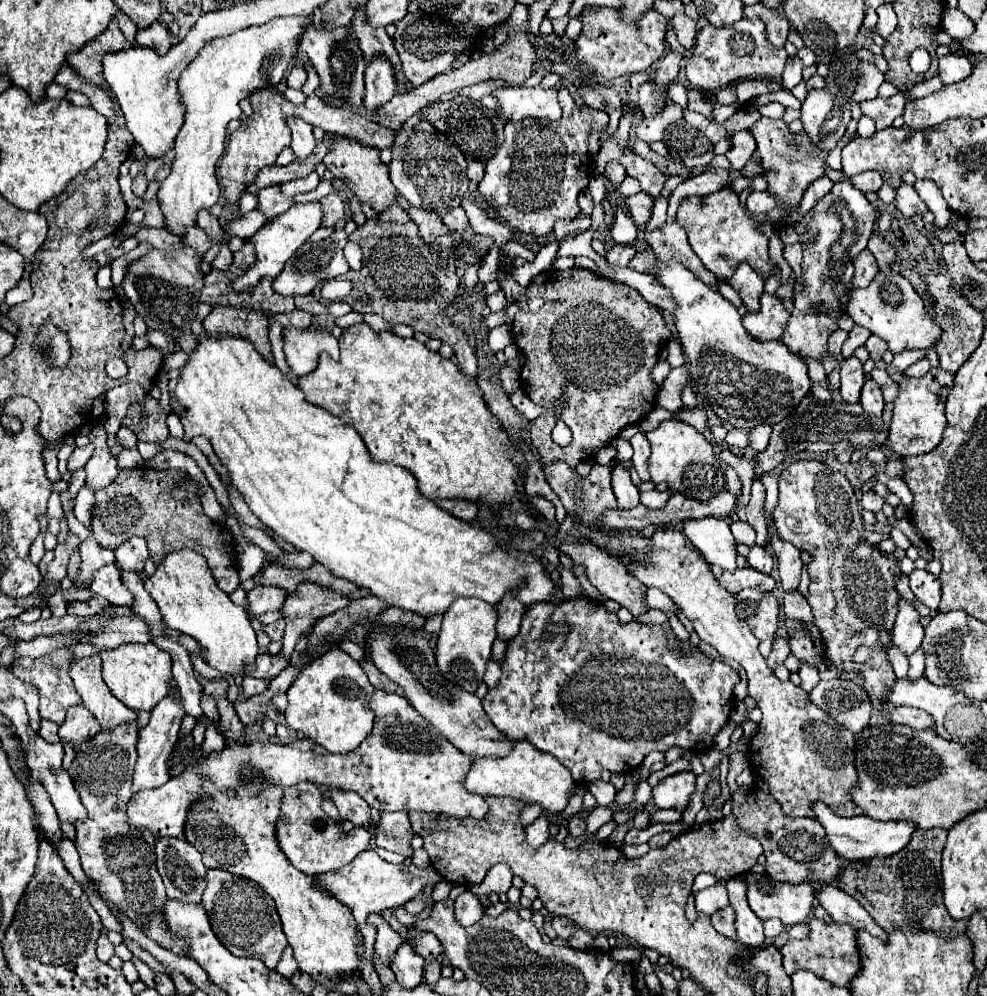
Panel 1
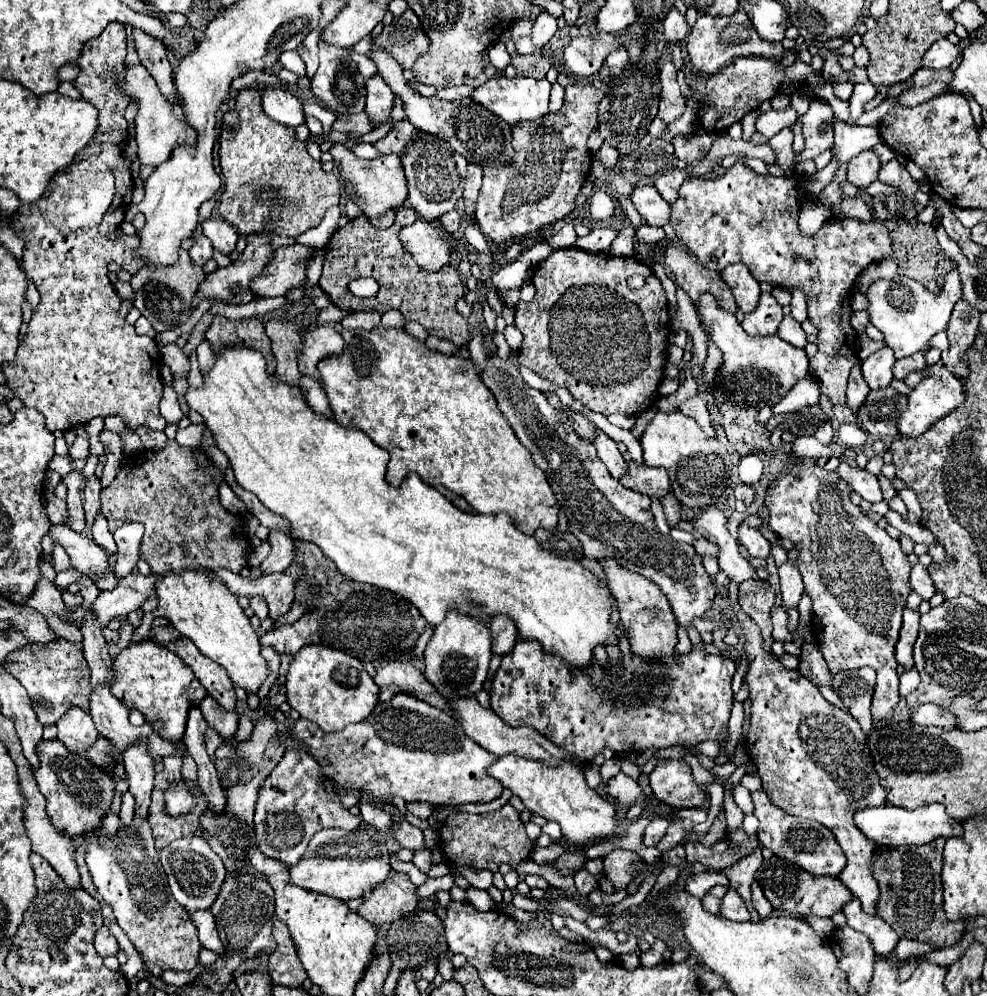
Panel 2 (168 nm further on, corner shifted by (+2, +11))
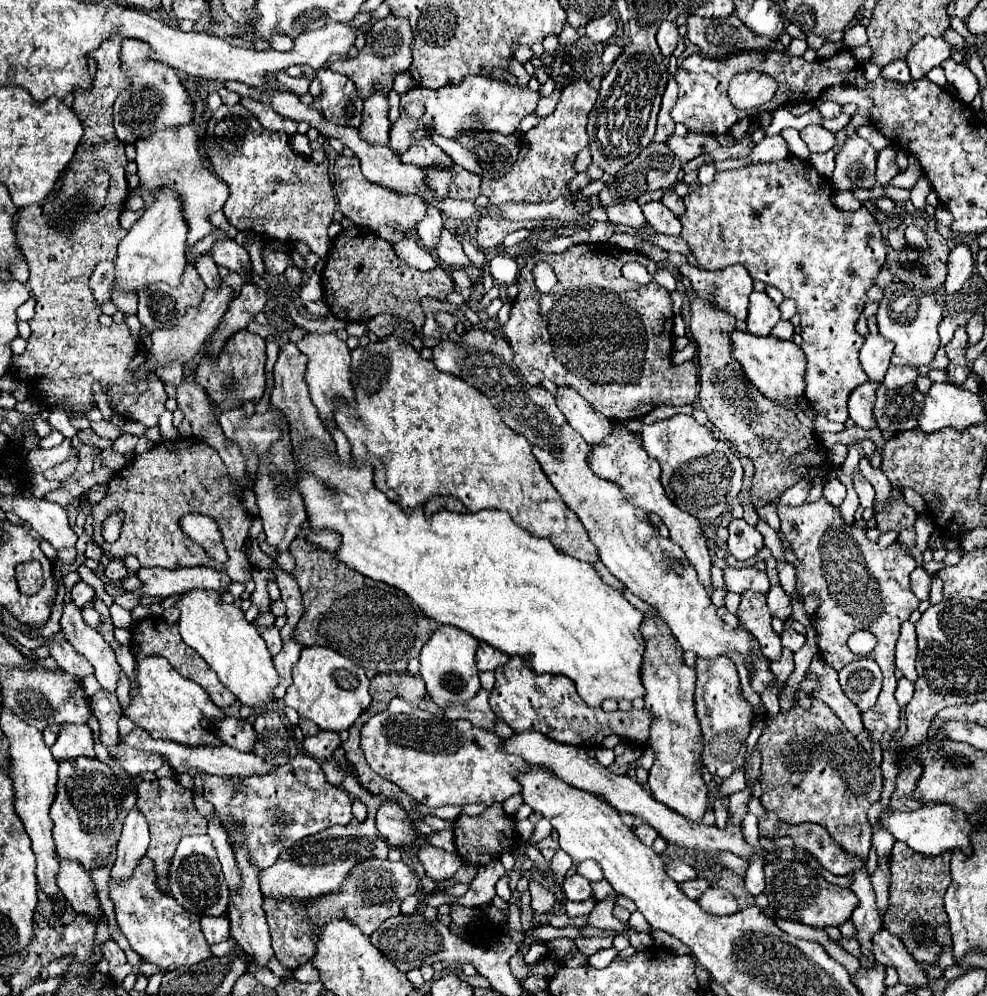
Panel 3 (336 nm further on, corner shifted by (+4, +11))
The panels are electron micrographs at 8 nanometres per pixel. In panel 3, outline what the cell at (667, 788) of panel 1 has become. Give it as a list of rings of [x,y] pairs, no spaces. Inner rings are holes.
[[[655,610],[641,622],[641,634],[645,638],[645,654],[641,664],[641,682],[645,688],[645,708],[653,714],[651,748],[655,750],[655,764],[649,770],[649,788],[655,800],[683,812],[683,816],[701,822],[707,812],[707,784],[701,778],[701,750],[703,738],[699,722],[695,720],[693,692],[695,670],[683,662],[683,648],[671,636],[669,626]]]

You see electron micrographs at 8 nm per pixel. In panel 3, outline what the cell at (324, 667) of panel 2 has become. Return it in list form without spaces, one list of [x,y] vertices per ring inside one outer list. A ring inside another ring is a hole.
[[[323,646],[303,648],[299,662],[293,666],[293,684],[287,688],[283,700],[287,706],[295,708],[301,718],[313,720],[321,730],[341,732],[347,730],[363,710],[369,708],[369,678],[365,676],[363,668],[335,650]]]

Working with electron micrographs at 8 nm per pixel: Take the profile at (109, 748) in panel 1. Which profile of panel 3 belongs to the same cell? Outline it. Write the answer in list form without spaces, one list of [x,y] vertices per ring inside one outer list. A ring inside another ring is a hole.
[[[143,856],[131,878],[109,882],[109,898],[115,904],[117,926],[129,940],[131,948],[145,962],[151,962],[165,972],[211,958],[209,944],[199,928],[199,916],[193,916],[191,912],[183,910],[175,902],[175,898],[171,898],[169,892],[161,892],[157,880],[159,878],[153,868],[153,862]]]

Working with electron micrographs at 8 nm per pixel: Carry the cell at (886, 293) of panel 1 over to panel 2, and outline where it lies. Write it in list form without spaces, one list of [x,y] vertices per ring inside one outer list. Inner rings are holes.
[[[951,268],[947,272],[944,283],[941,294],[929,294],[929,290],[925,290],[919,282],[905,276],[895,276],[895,280],[873,282],[865,292],[871,302],[867,308],[871,324],[883,332],[885,344],[895,350],[897,360],[915,352],[927,352],[931,348],[929,340],[947,326],[951,310],[955,302],[961,298],[961,280],[957,268]]]

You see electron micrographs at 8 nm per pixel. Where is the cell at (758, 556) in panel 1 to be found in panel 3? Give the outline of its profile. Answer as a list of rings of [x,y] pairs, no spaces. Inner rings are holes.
[[[743,518],[731,520],[727,546],[737,560],[747,560],[753,558],[763,548],[763,536],[759,536],[759,532],[753,526],[749,526]]]

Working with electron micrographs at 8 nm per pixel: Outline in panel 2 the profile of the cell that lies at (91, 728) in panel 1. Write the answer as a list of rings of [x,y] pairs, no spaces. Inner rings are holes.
[[[71,708],[59,722],[57,722],[57,740],[65,744],[65,748],[69,752],[79,752],[79,750],[87,750],[93,746],[93,742],[97,740],[99,732],[91,720],[91,716],[87,712],[83,712],[81,708]]]

